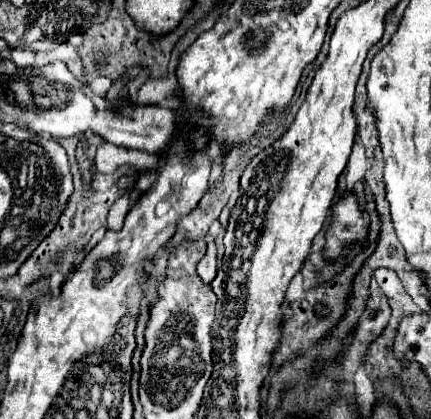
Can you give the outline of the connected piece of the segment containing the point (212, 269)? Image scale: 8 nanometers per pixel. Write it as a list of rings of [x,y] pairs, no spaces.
[[[211,234],[205,236],[205,242],[207,242],[207,254],[197,264],[197,274],[201,276],[201,280],[205,284],[211,284],[215,274],[217,274],[217,244],[215,244]]]

